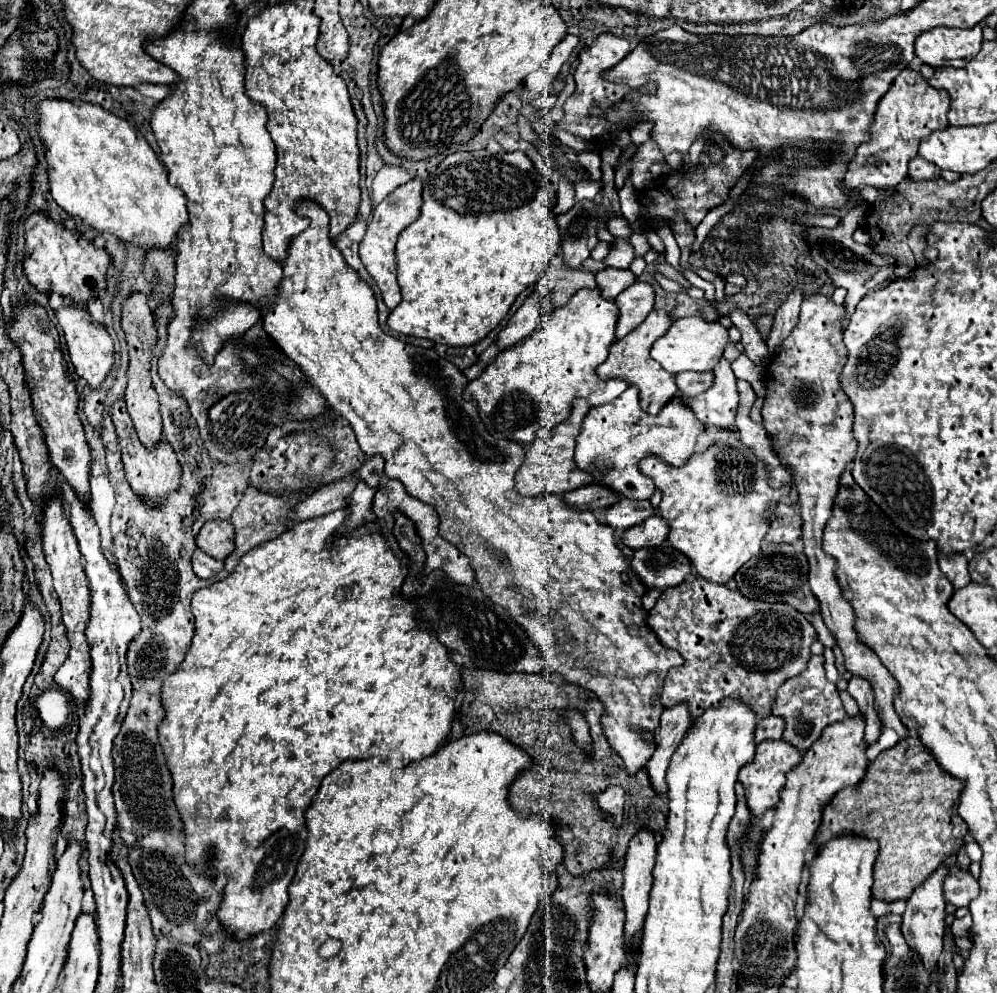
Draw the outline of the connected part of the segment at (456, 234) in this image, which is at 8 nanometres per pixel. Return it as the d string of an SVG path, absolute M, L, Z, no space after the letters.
M481 149L481 151L469 151L469 153L453 153L447 155L435 169L435 173L423 183L423 207L421 207L421 215L417 221L413 221L401 235L397 241L397 277L399 277L399 287L403 293L403 301L389 313L389 327L395 333L403 333L403 335L411 335L411 337L425 337L443 345L451 345L451 347L469 347L477 341L481 341L491 329L495 329L501 319L509 313L509 307L513 305L513 301L517 299L517 295L539 281L539 277L543 275L547 263L551 261L551 257L557 255L559 251L559 227L555 223L555 213L553 207L557 203L557 195L555 191L549 187L549 181L543 173L539 173L533 163L529 161L529 157L521 151L515 153L501 153L501 155L491 155L489 151Z

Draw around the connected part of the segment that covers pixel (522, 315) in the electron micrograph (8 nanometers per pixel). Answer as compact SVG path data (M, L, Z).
M533 293L529 299L525 299L525 303L517 309L517 313L509 319L509 323L501 329L501 333L495 339L495 345L503 351L519 343L527 335L531 335L535 327L539 325L539 317L541 317L539 309L541 309L541 299L537 293Z

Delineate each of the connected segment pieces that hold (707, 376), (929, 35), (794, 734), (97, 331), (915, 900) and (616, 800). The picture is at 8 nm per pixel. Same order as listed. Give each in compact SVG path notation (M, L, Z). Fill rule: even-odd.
M679 373L677 387L683 395L699 395L713 385L713 373Z
M981 25L973 29L935 27L915 39L915 55L931 67L941 67L953 59L971 61L979 53L981 43Z
M811 655L807 669L779 687L773 709L771 709L773 715L779 715L785 721L783 739L787 743L791 743L793 747L797 747L799 751L807 751L821 737L821 733L827 725L833 725L833 723L841 721L843 717L847 717L843 703L839 699L839 691L837 691L835 683L831 683L825 677L823 665L825 665L823 655ZM795 727L809 727L809 729L795 729Z
M65 305L65 307L59 307L55 311L57 315L57 321L65 333L65 341L67 341L67 349L69 349L69 357L71 357L71 363L77 371L77 375L81 379L87 381L87 385L91 387L99 387L105 379L105 375L111 371L113 367L113 341L109 337L109 333L105 331L105 327L95 321L87 309L79 307L79 305Z
M941 865L929 879L925 879L913 895L907 899L907 909L903 913L901 931L907 939L907 945L919 953L923 959L923 967L927 967L927 973L933 975L933 969L937 967L937 959L943 949L943 937L945 937L945 901L943 901L943 877L947 875L947 865Z
M605 789L603 793L595 795L595 801L599 809L611 817L611 823L619 827L623 821L623 801L625 801L625 791L623 789Z

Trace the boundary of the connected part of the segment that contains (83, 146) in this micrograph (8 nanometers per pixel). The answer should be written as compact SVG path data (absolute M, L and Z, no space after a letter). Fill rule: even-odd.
M47 97L37 105L35 123L45 147L51 197L61 209L79 215L85 225L109 231L137 247L171 247L175 243L179 227L189 223L185 195L169 183L167 169L135 127L95 103L73 103L59 97Z

